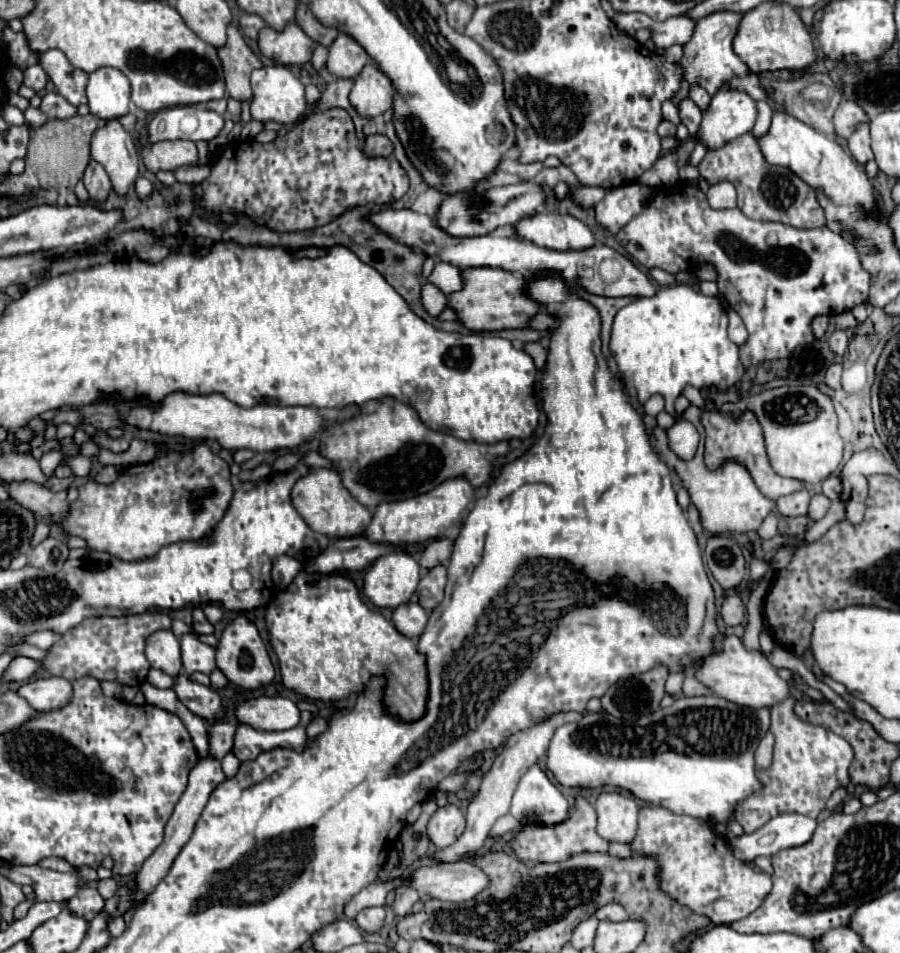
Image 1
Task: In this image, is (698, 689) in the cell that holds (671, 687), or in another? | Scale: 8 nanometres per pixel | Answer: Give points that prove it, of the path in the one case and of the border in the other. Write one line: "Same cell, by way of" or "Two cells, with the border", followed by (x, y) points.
Two cells, with the border (681, 695), (681, 689), (684, 680), (685, 677), (687, 677), (686, 670)

